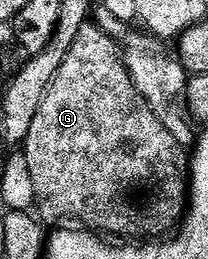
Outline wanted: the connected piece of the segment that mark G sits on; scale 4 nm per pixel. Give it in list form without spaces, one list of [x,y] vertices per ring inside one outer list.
[[[94,22],[84,24],[81,34],[77,34],[77,42],[73,42],[61,70],[57,70],[49,90],[37,106],[37,118],[33,118],[33,126],[29,126],[29,134],[25,141],[25,149],[27,148],[25,169],[31,175],[37,211],[39,210],[45,219],[63,220],[59,222],[78,222],[96,233],[106,234],[111,238],[163,238],[182,221],[185,215],[185,209],[189,203],[189,176],[184,165],[183,168],[179,165],[180,146],[175,143],[173,135],[169,134],[169,131],[161,124],[146,98],[137,92],[133,78],[127,72],[127,67],[124,64],[120,45],[115,45],[107,35],[108,33]]]

